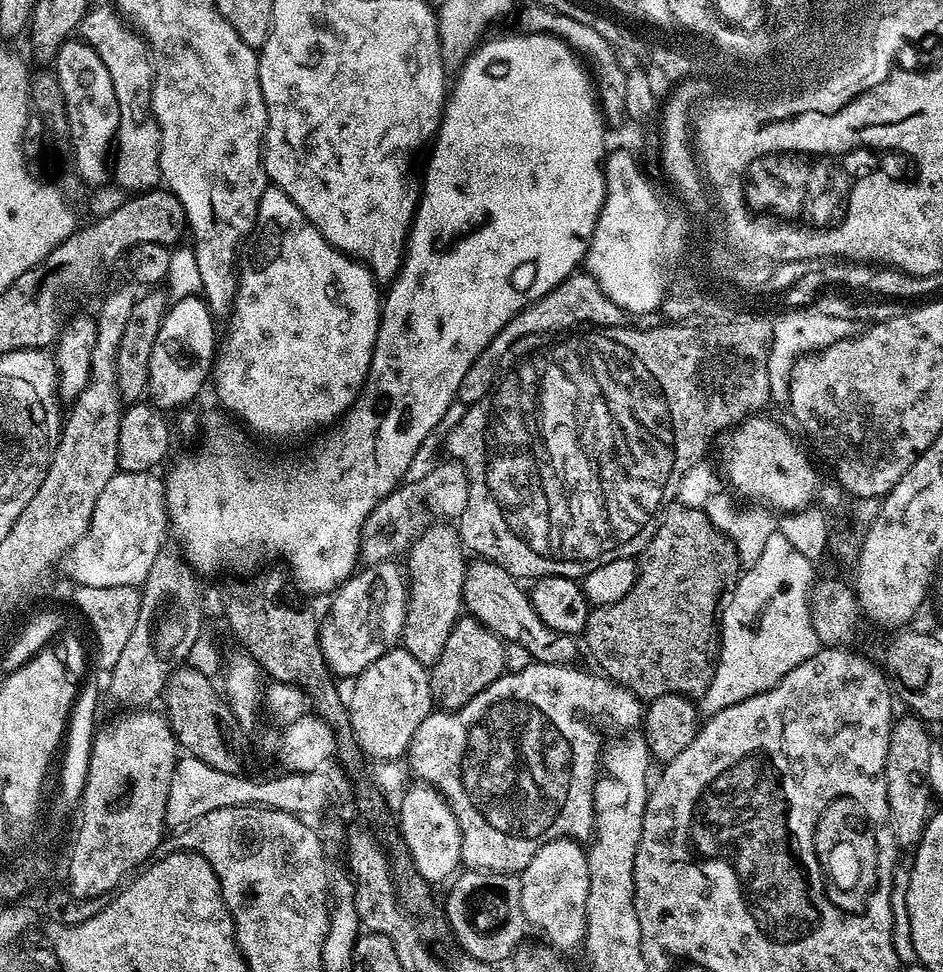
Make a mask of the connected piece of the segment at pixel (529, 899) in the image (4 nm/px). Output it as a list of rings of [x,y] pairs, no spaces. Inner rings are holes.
[[[551,840],[546,846],[539,848],[530,858],[530,862],[519,873],[522,890],[522,914],[527,927],[540,932],[539,939],[549,949],[564,954],[571,948],[579,949],[584,942],[586,932],[586,894],[590,890],[590,874],[588,873],[588,853],[585,845],[578,840]]]

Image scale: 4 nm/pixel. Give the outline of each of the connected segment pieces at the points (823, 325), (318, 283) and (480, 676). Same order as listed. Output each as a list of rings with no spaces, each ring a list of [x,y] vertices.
[[[809,309],[794,310],[780,315],[771,321],[771,340],[767,356],[767,374],[771,403],[785,407],[789,398],[789,382],[792,365],[803,355],[821,352],[832,344],[847,340],[855,335],[856,324],[850,320],[833,318],[825,315],[815,315]]]
[[[270,186],[262,194],[256,211],[254,240],[255,236],[256,245],[253,246],[248,261],[245,264],[243,261],[238,268],[236,296],[232,299],[232,310],[226,320],[228,333],[225,336],[223,333],[219,341],[210,380],[213,385],[216,383],[216,396],[220,399],[221,404],[219,407],[225,413],[235,417],[249,433],[252,431],[256,436],[269,436],[272,440],[288,440],[291,436],[304,436],[307,432],[314,431],[315,428],[324,430],[335,425],[360,395],[360,389],[364,387],[364,379],[368,376],[368,367],[372,361],[372,351],[380,325],[382,292],[376,289],[378,281],[368,267],[352,259],[351,256],[347,256],[346,253],[339,252],[330,242],[326,242],[324,235],[304,217],[302,210],[298,210],[296,203],[281,188]]]
[[[462,616],[453,626],[438,662],[431,665],[429,680],[433,703],[443,711],[456,711],[503,675],[504,642],[476,619]]]

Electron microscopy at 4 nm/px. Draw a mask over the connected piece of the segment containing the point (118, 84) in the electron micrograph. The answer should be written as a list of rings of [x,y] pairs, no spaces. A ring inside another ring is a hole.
[[[112,6],[89,7],[79,24],[78,36],[102,58],[103,65],[109,70],[118,102],[120,121],[114,140],[113,179],[116,178],[126,192],[153,189],[160,180],[160,164],[157,162],[160,137],[156,133],[156,119],[152,116],[154,64],[150,59],[148,45],[143,36]]]

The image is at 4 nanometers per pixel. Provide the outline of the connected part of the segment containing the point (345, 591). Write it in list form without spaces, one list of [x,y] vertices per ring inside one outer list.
[[[392,560],[367,565],[339,585],[332,598],[327,614],[325,618],[323,616],[318,626],[320,649],[331,675],[351,679],[363,672],[366,666],[373,664],[382,654],[395,647],[403,637],[405,606],[408,602],[405,569]]]

